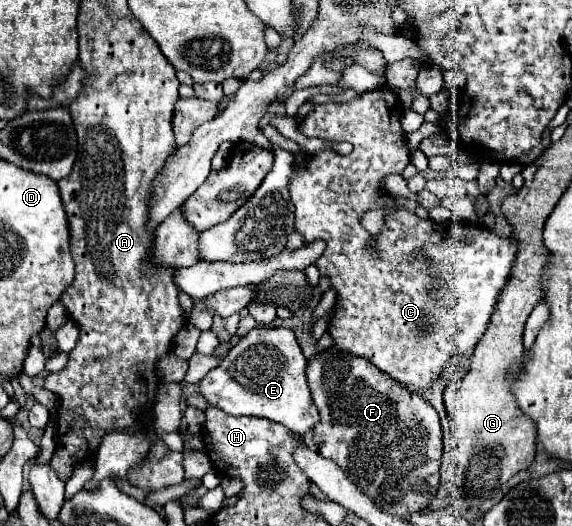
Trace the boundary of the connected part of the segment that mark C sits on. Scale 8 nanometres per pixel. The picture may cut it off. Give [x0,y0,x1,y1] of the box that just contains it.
[290,88,516,394]

